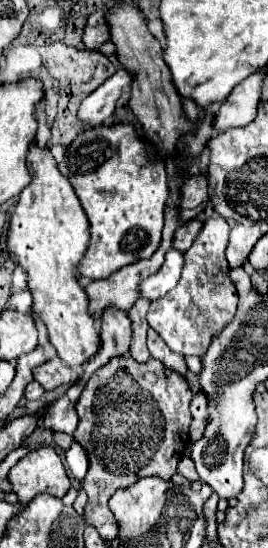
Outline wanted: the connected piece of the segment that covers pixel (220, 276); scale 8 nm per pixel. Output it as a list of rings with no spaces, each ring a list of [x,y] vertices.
[[[214,214],[204,222],[204,228],[196,236],[192,248],[184,254],[184,268],[180,282],[166,296],[154,300],[148,310],[148,324],[154,328],[160,338],[168,344],[168,348],[182,356],[204,356],[206,348],[210,348],[210,340],[226,328],[226,324],[234,318],[238,292],[228,276],[230,268],[226,262],[226,244],[228,244],[230,228],[222,216]]]

